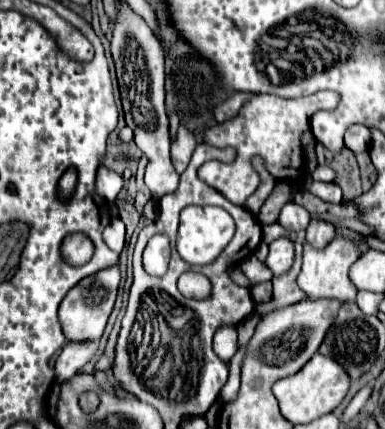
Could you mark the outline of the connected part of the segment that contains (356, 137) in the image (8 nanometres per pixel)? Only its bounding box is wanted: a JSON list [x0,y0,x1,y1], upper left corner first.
[345,124,369,154]

